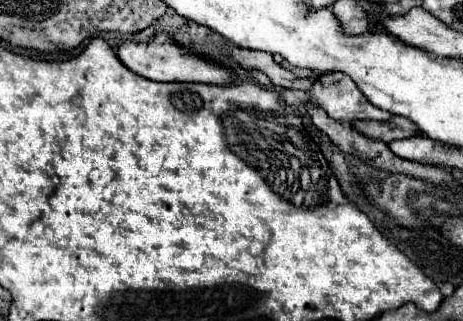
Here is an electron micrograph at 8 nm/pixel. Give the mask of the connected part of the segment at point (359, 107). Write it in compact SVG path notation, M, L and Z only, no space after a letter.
M324 73L314 81L312 91L294 91L294 105L304 105L306 101L316 101L326 113L340 121L360 121L360 119L376 119L388 121L392 115L388 111L372 105L356 83L344 73Z

